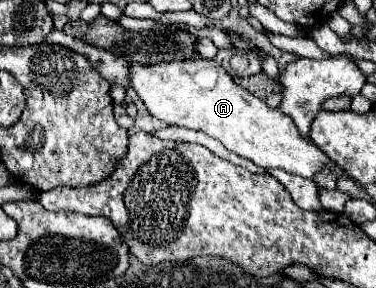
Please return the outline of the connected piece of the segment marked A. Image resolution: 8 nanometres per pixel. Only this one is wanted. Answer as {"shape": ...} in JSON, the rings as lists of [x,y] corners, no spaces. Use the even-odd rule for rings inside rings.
{"shape":[[[201,59],[201,61],[171,61],[171,63],[157,63],[157,65],[131,63],[131,87],[141,97],[141,101],[145,103],[145,107],[149,109],[149,113],[155,119],[159,119],[167,125],[179,125],[179,127],[203,131],[209,137],[219,139],[229,151],[237,153],[239,157],[251,159],[259,167],[267,167],[267,169],[275,167],[275,169],[283,169],[289,173],[297,173],[307,179],[313,179],[319,171],[325,171],[325,169],[331,171],[331,175],[335,179],[345,175],[343,169],[337,167],[315,143],[311,143],[309,139],[305,139],[299,133],[293,119],[289,119],[287,115],[281,115],[277,109],[267,107],[259,97],[255,97],[249,91],[245,91],[243,87],[235,85],[231,75],[215,61],[205,61],[205,59]]]}

